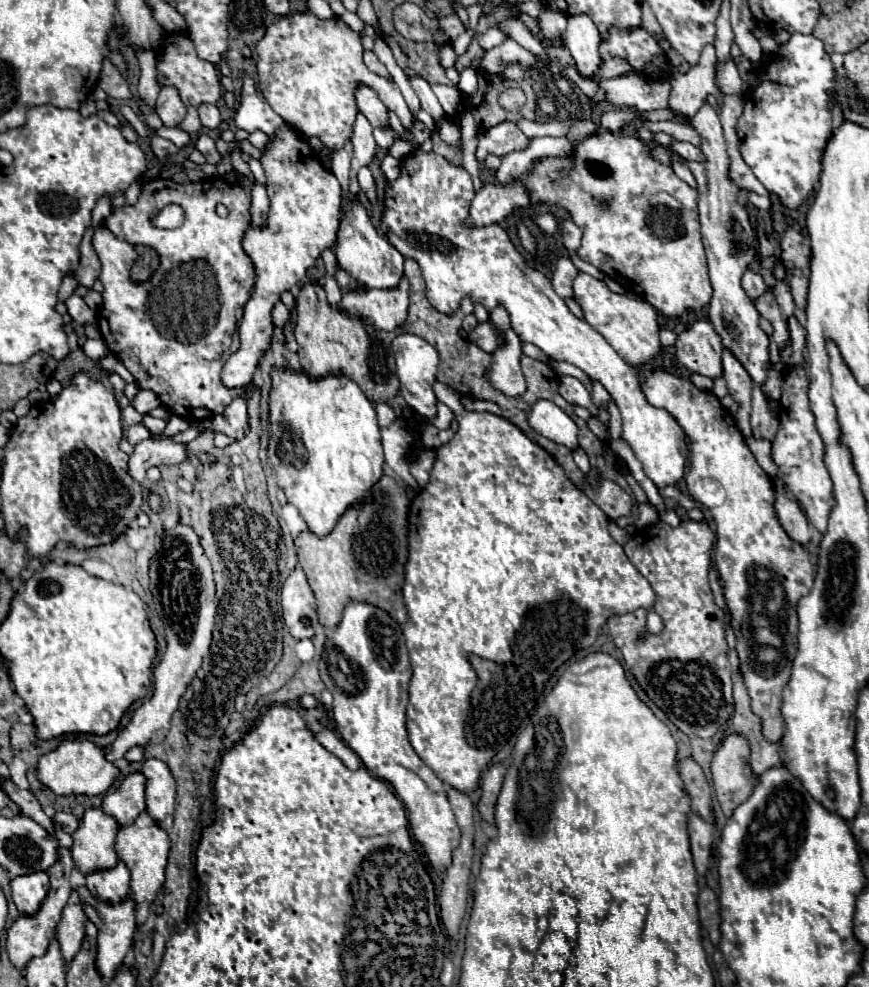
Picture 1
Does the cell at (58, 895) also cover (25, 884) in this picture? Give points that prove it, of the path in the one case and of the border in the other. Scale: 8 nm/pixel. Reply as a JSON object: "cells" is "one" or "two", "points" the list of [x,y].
{"cells":"two","points":[[21,914],[32,915],[32,913],[38,911],[50,890],[52,882],[51,873]]}

